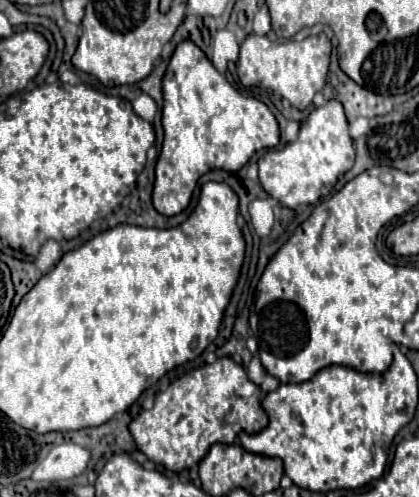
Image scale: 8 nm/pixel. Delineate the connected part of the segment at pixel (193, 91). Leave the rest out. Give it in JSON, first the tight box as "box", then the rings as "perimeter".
{"box":[153,40,279,216],"perimeter":[[[191,40],[181,42],[167,66],[163,76],[163,130],[165,140],[155,166],[155,188],[153,188],[153,206],[163,216],[175,216],[183,212],[193,196],[197,180],[211,170],[241,170],[249,158],[263,148],[275,148],[279,144],[279,124],[273,112],[259,102],[257,98],[247,98],[239,94],[227,78],[215,70],[215,66],[207,60],[201,48],[197,48]]]}

